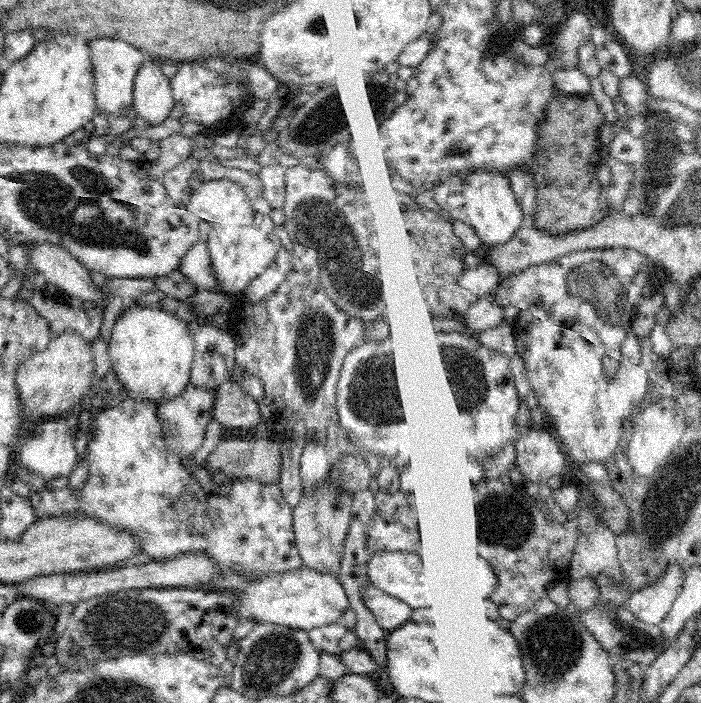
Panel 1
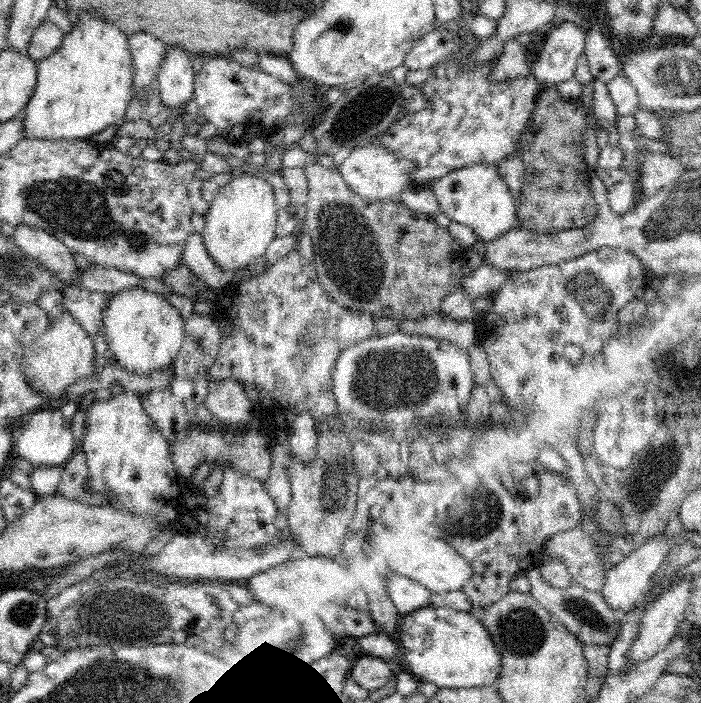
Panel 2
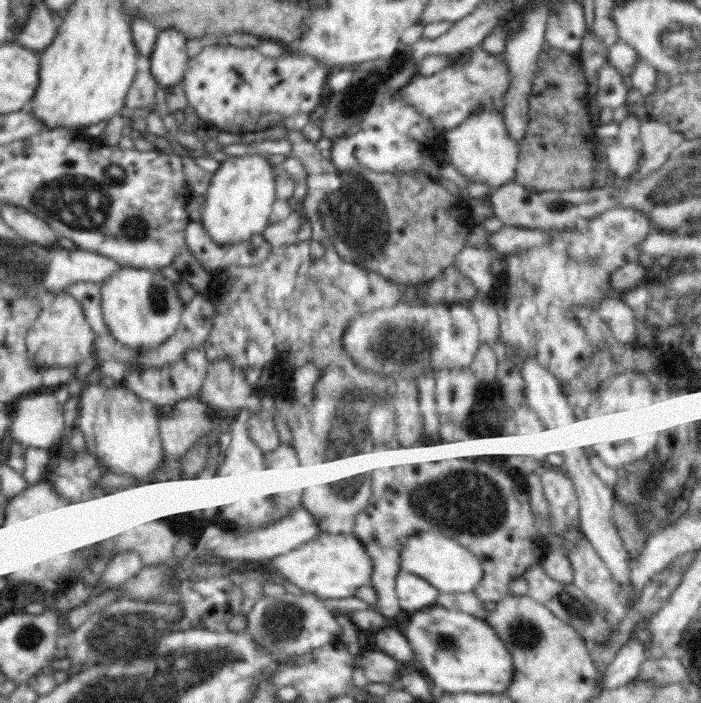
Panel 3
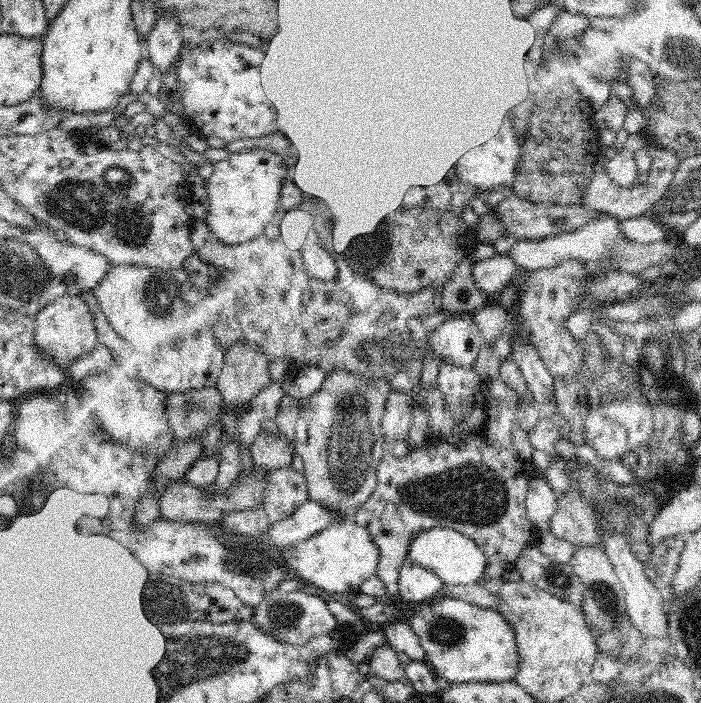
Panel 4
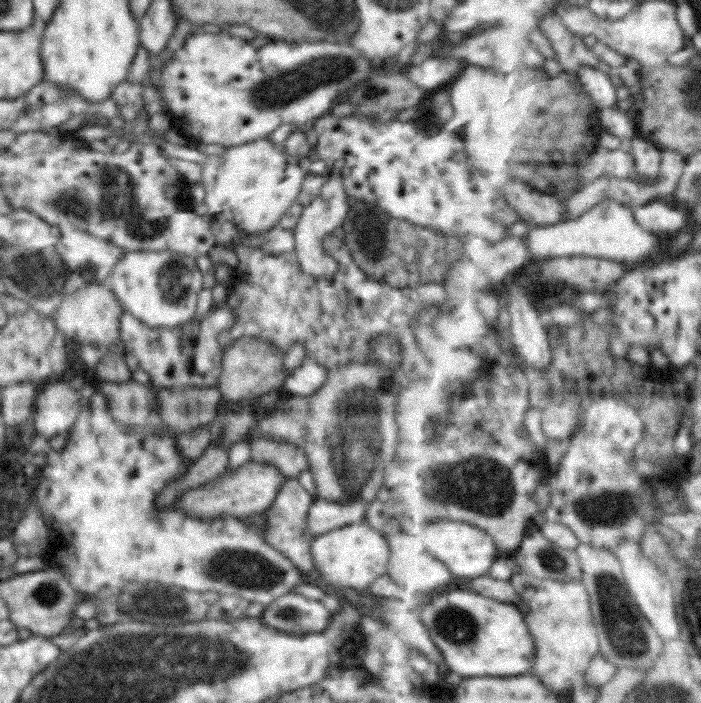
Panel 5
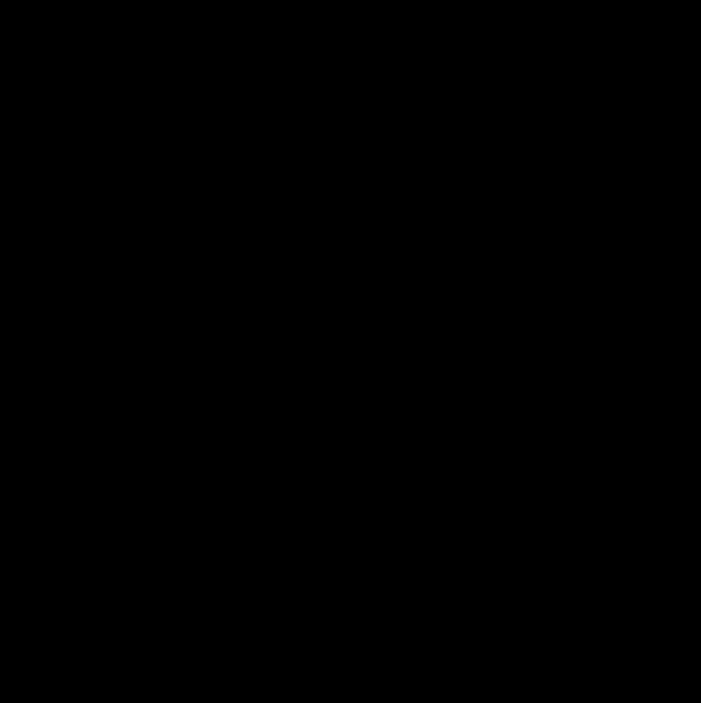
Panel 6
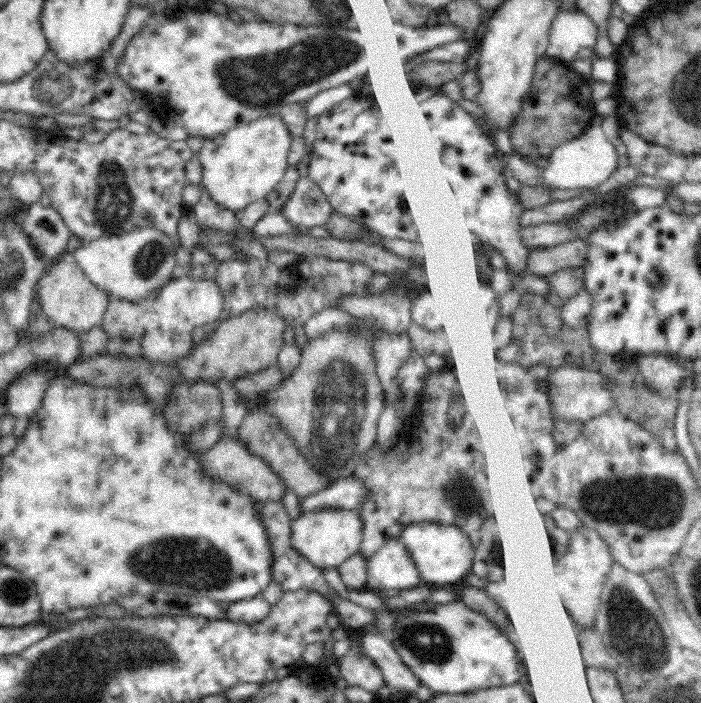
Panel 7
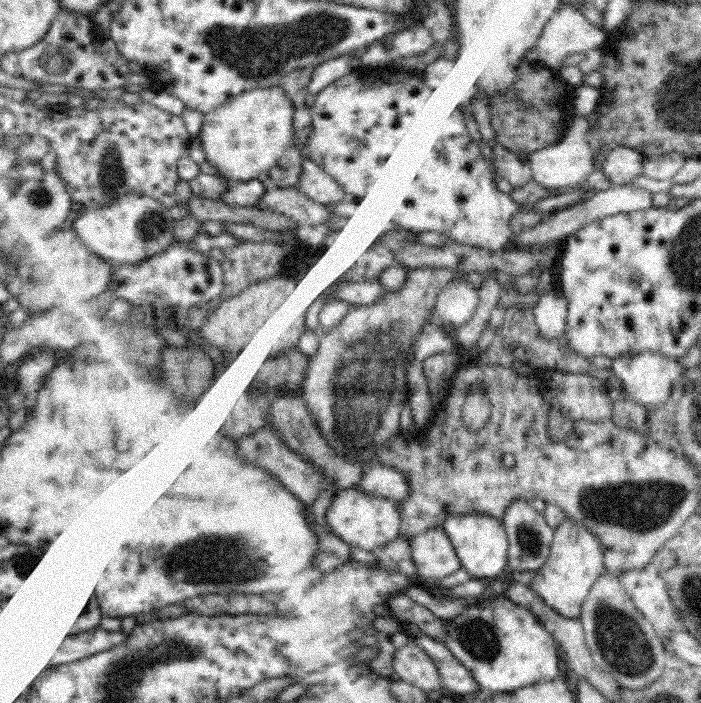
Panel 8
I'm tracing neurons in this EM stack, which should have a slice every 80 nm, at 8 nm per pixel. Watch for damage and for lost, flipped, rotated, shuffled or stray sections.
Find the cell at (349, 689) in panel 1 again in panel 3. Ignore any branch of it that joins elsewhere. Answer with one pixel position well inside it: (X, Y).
(380, 668)

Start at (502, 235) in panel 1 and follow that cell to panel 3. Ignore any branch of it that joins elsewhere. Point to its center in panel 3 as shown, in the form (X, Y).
(482, 150)

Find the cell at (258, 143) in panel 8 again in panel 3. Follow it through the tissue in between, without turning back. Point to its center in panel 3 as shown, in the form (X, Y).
(239, 204)

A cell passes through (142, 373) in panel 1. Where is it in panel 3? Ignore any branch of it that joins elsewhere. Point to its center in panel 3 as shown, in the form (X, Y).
(141, 309)

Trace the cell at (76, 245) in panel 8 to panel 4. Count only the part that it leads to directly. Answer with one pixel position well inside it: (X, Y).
(65, 331)

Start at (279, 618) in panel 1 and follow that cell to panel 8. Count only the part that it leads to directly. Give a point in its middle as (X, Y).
(363, 521)

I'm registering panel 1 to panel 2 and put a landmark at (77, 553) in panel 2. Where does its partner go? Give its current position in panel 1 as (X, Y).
(82, 556)

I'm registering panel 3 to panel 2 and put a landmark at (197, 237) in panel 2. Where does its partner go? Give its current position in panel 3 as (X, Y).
(193, 230)

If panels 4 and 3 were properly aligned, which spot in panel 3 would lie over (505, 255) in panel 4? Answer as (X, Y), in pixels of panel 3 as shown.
(500, 233)

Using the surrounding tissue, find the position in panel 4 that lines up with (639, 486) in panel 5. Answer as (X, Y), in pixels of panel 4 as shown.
(633, 489)

